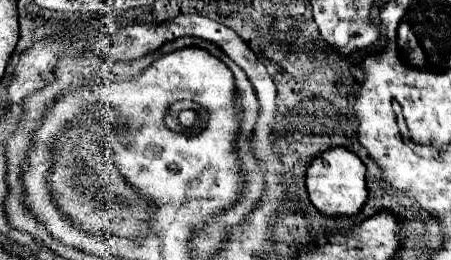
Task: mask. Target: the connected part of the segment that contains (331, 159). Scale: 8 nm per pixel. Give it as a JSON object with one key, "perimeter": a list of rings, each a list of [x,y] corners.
{"perimeter":[[[330,148],[328,152],[324,152],[324,156],[318,156],[308,166],[306,188],[308,188],[312,204],[322,214],[326,214],[326,216],[352,216],[364,206],[364,202],[368,198],[364,178],[366,178],[366,166],[362,164],[362,160],[354,152],[350,152],[346,148]]]}

